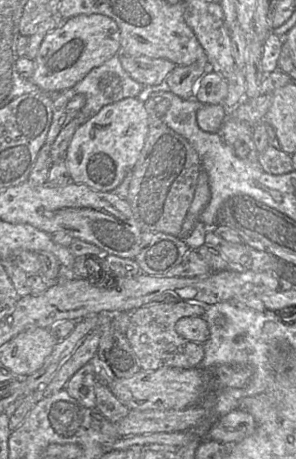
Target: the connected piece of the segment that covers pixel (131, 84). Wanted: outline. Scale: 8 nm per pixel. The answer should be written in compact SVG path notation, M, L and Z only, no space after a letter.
M115 55L93 68L72 88L76 94L86 97L85 105L77 112L77 117L87 121L106 105L129 97L143 98L146 87L123 69L119 55Z

